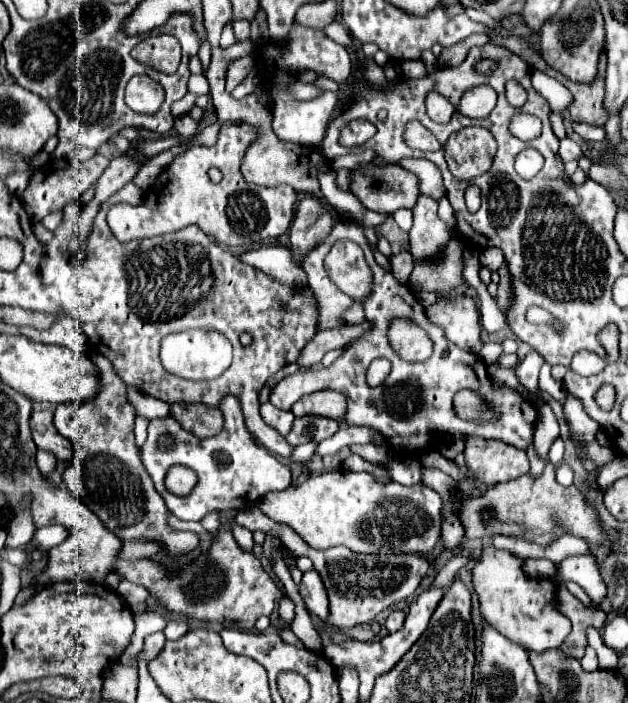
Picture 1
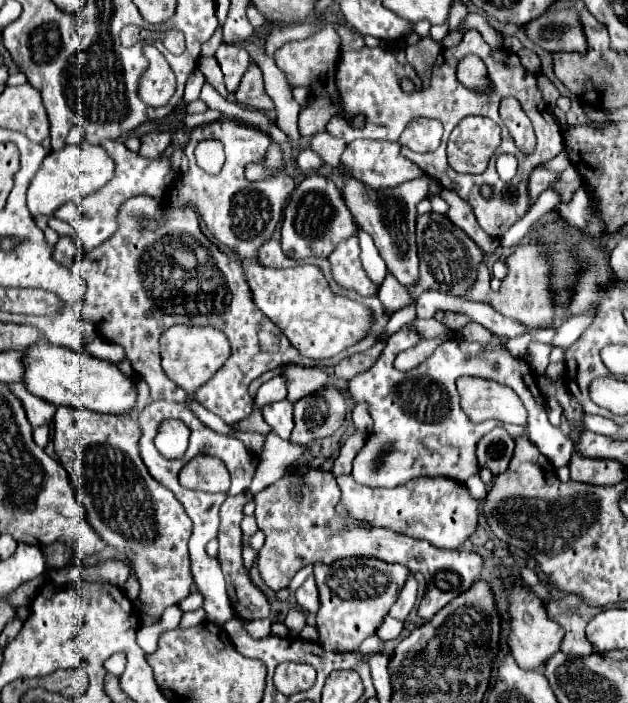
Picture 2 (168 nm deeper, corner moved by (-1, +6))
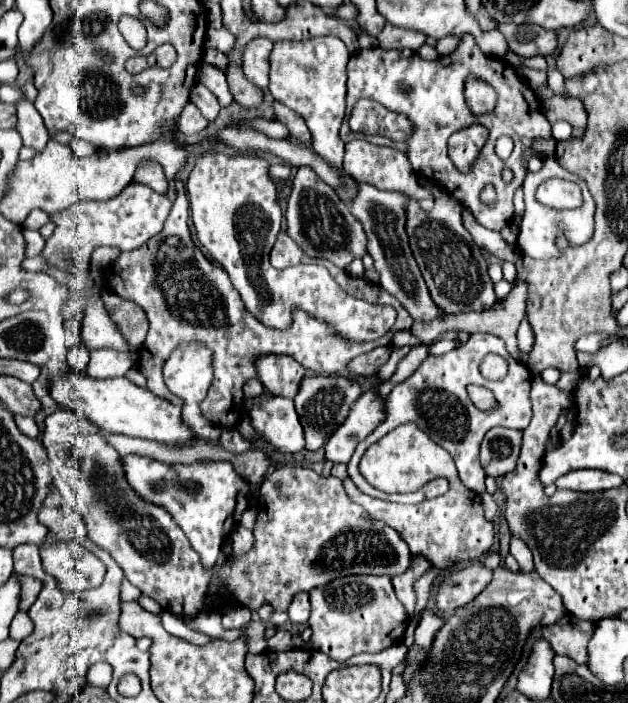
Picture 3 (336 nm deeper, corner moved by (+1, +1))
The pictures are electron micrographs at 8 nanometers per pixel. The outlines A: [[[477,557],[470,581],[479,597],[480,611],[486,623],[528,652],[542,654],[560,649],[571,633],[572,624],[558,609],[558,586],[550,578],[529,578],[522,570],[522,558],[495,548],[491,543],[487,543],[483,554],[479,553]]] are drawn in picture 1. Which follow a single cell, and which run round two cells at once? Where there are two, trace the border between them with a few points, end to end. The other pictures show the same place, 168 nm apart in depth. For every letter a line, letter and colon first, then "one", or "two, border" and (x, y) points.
A: one

